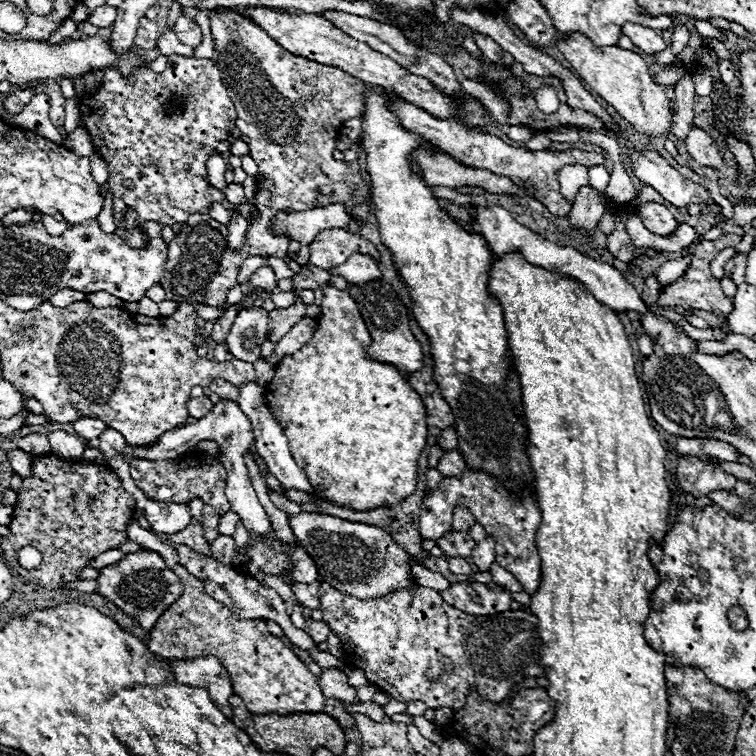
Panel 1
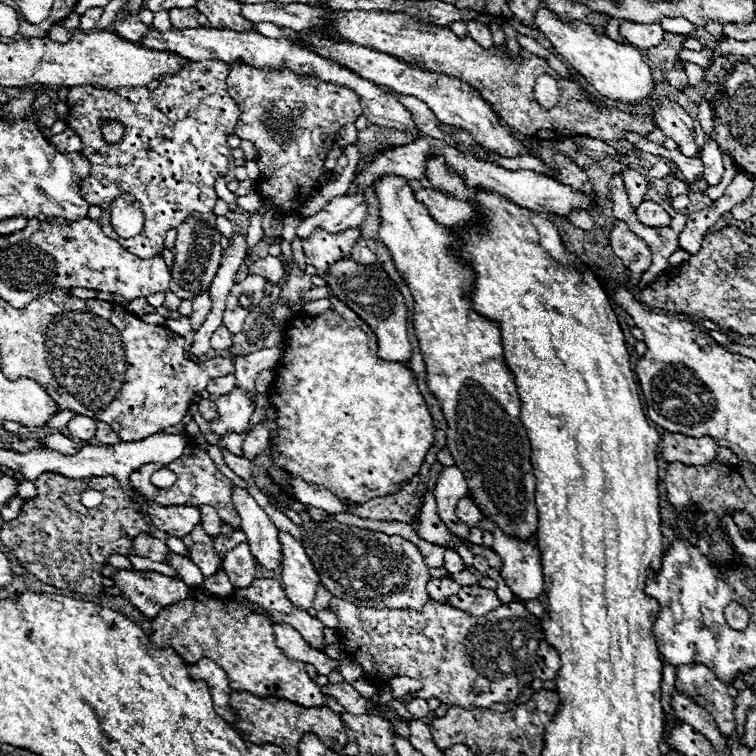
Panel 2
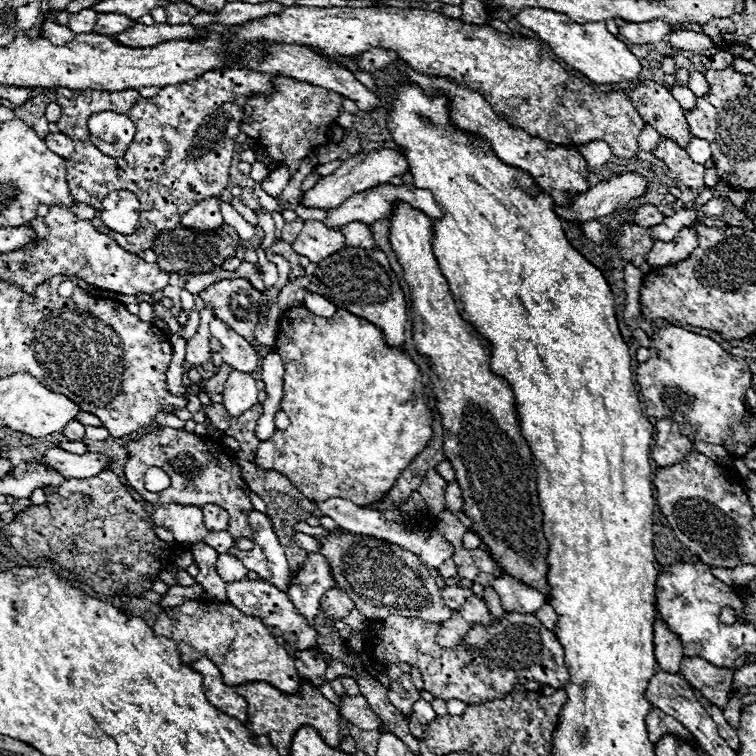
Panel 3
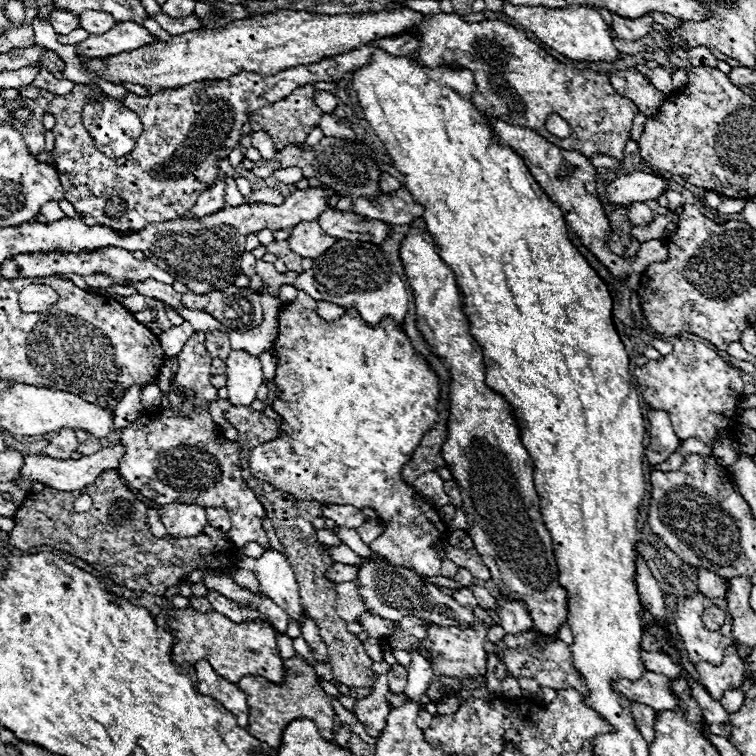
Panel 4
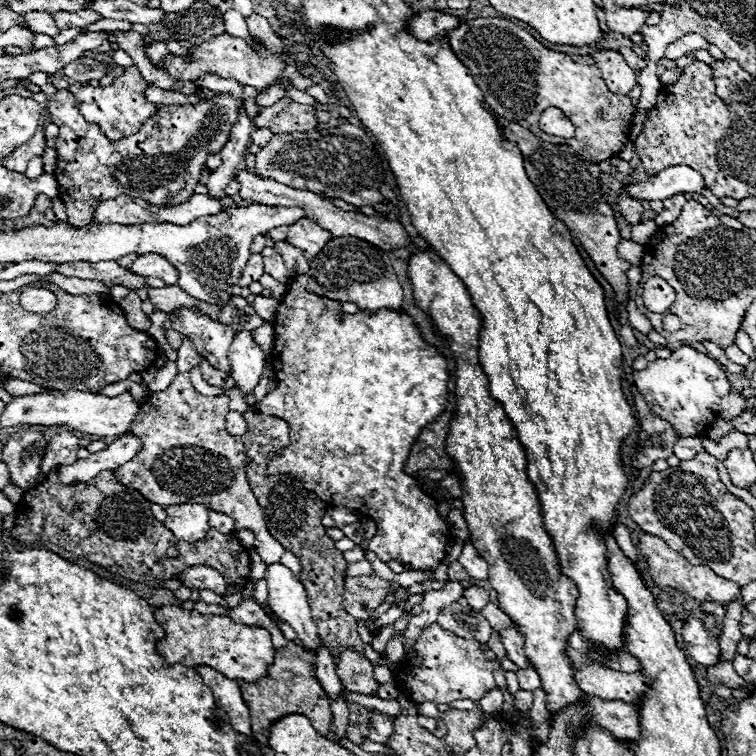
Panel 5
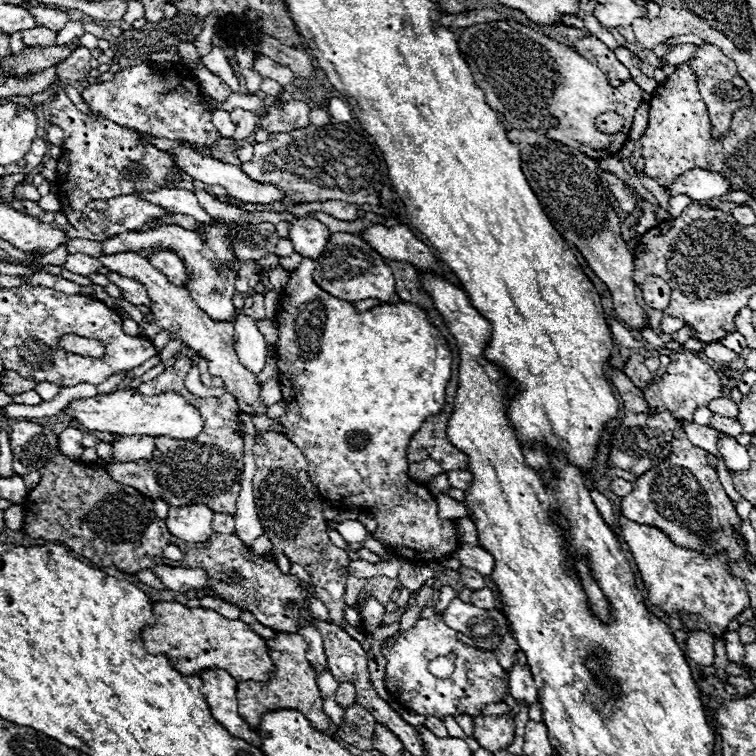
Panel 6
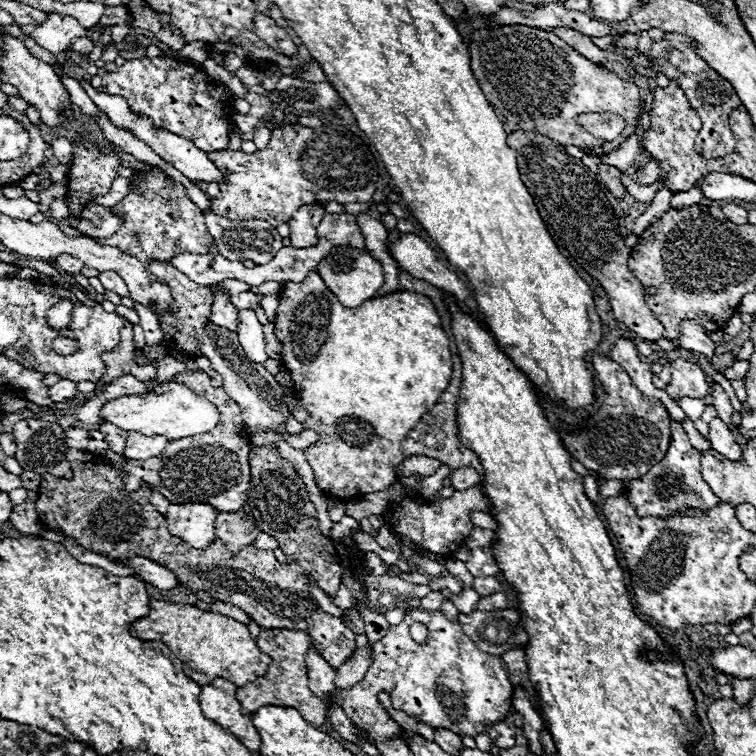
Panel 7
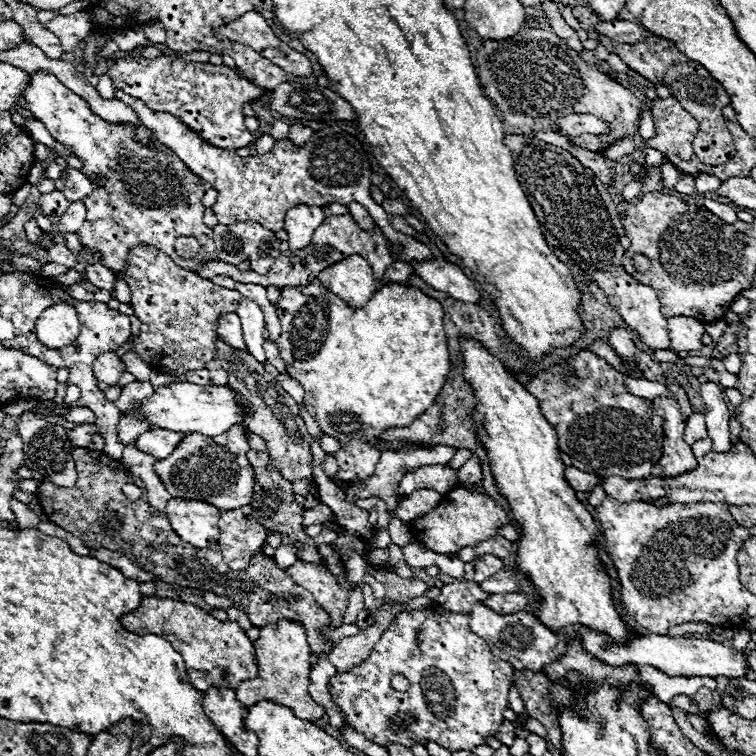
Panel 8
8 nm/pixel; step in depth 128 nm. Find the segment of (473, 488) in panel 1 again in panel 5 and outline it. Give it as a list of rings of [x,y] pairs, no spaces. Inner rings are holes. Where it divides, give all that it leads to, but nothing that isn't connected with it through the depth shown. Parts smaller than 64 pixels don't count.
[[[512,624],[510,628],[504,628],[502,632],[502,644],[506,648],[506,654],[508,658],[520,666],[520,668],[526,668],[526,654],[524,654],[524,636],[520,632],[520,628],[516,624]]]

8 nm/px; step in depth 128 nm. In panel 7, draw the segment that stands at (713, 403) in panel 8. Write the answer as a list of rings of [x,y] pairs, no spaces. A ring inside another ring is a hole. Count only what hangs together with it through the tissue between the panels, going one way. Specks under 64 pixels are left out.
[[[714,418],[710,422],[710,434],[708,434],[712,450],[722,454],[728,460],[740,460],[742,458],[742,448],[736,444],[732,432],[726,428],[726,424],[720,418]]]

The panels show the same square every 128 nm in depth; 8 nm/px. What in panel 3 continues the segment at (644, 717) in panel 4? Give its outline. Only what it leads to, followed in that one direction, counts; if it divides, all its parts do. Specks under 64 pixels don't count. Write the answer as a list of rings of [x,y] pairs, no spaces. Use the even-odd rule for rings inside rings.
[[[654,708],[648,716],[646,716],[646,728],[650,732],[650,740],[656,744],[664,734],[676,734],[688,742],[696,742],[696,738],[692,736],[692,732],[688,732],[688,728],[684,728],[678,720],[674,720],[672,716],[660,712],[658,708]]]

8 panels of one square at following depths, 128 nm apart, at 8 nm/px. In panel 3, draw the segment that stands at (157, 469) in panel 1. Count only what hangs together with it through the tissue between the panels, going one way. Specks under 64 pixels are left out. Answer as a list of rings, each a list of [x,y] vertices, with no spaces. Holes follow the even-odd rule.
[[[154,428],[146,434],[140,436],[140,444],[130,442],[130,454],[124,464],[124,474],[128,484],[142,494],[144,500],[152,504],[192,504],[192,506],[202,506],[202,504],[216,504],[224,508],[230,514],[230,534],[234,538],[250,538],[252,528],[248,524],[248,508],[252,508],[250,498],[242,490],[242,476],[240,476],[240,466],[232,462],[222,462],[214,454],[210,454],[210,448],[204,444],[214,444],[210,440],[202,440],[196,434],[190,434],[185,429],[174,428]],[[190,444],[190,446],[188,446]],[[158,466],[162,468],[172,484],[170,488],[158,492],[158,494],[148,494],[144,490],[144,474],[148,468]]]

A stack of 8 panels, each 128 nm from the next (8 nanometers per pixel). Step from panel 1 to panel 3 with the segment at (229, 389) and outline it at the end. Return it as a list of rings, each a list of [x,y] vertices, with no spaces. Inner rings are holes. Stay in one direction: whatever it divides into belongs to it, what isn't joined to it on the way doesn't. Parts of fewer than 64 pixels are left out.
[[[222,364],[222,366],[220,366],[220,370],[218,370],[212,378],[208,378],[208,380],[206,380],[206,386],[204,386],[204,388],[206,388],[206,392],[222,394],[224,384],[226,384],[226,380],[228,380],[230,372],[232,372],[232,368],[230,368],[228,364]]]

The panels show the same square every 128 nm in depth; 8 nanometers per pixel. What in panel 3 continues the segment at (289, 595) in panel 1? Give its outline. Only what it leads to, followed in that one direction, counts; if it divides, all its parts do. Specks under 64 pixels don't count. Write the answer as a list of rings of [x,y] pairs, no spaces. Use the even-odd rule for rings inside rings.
[[[224,552],[218,556],[218,572],[220,578],[224,578],[226,582],[238,582],[238,580],[246,580],[248,578],[248,568],[242,564],[242,560],[236,560],[236,556]]]

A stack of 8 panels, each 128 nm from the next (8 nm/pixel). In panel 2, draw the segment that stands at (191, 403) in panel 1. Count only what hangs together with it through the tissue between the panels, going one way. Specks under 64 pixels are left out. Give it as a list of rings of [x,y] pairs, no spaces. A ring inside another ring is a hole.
[[[200,400],[198,402],[198,412],[202,414],[202,418],[206,420],[214,420],[218,414],[216,414],[216,404],[210,402],[210,400]]]

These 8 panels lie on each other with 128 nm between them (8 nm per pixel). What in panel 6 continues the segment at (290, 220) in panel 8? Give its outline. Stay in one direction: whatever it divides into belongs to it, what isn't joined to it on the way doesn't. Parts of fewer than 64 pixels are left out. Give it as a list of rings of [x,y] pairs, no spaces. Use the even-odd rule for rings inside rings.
[[[300,218],[290,226],[288,238],[292,240],[298,254],[302,254],[304,258],[316,258],[328,242],[330,232],[316,218]]]

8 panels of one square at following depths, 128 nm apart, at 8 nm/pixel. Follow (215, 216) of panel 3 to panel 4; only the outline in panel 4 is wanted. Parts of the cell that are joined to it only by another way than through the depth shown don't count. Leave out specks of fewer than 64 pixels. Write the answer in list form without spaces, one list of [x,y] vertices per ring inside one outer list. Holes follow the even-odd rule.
[[[218,180],[212,188],[208,188],[206,192],[200,194],[200,200],[196,200],[194,208],[190,210],[192,218],[204,218],[210,214],[216,214],[220,210],[224,210],[224,180]]]

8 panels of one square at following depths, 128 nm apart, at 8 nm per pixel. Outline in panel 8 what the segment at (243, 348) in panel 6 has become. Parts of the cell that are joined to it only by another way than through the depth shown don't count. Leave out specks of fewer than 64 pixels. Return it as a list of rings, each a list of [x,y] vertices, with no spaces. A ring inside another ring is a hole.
[[[244,298],[240,302],[240,308],[236,308],[236,314],[242,320],[242,334],[244,334],[244,342],[248,352],[260,360],[266,362],[266,354],[264,354],[264,332],[266,332],[266,324],[264,324],[264,314],[260,310],[260,306],[254,300]]]

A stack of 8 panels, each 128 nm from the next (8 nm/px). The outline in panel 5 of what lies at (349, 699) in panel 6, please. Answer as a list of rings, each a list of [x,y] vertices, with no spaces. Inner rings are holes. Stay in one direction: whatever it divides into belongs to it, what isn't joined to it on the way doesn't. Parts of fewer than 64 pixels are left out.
[[[344,700],[332,702],[332,714],[334,714],[334,734],[338,738],[346,738],[346,726],[348,726],[348,704]]]

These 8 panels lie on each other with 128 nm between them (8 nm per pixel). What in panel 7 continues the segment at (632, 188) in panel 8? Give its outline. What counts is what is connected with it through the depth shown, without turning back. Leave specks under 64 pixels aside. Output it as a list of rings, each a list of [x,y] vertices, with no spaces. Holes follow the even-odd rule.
[[[650,158],[649,162],[643,167],[643,171],[639,170],[631,175],[631,179],[640,185],[651,185],[658,180],[660,175],[660,164],[654,158]]]

